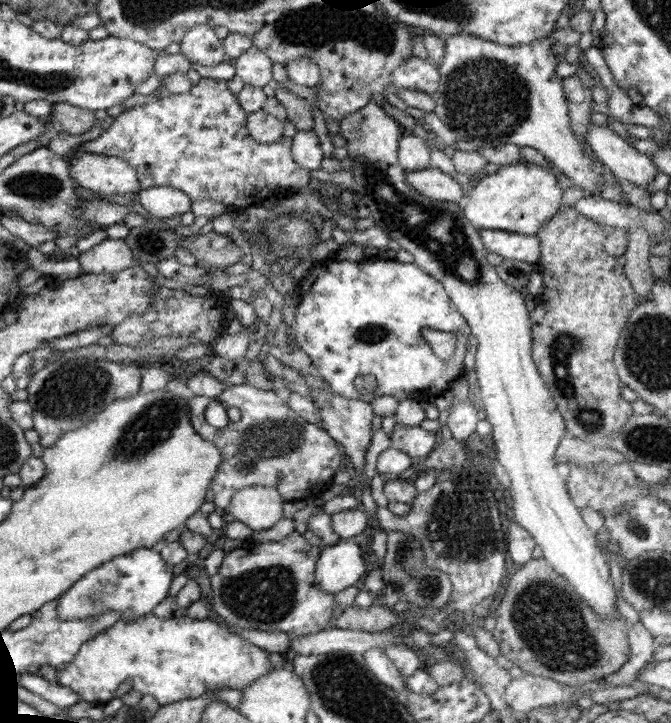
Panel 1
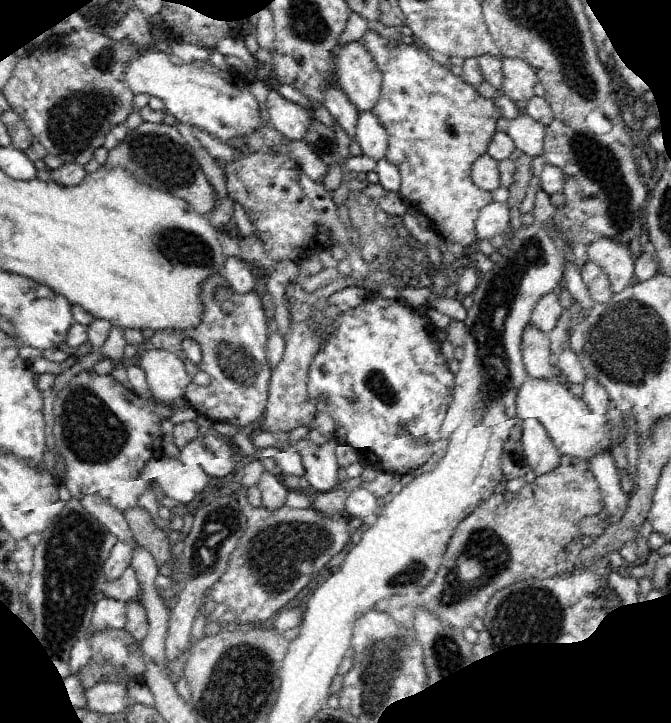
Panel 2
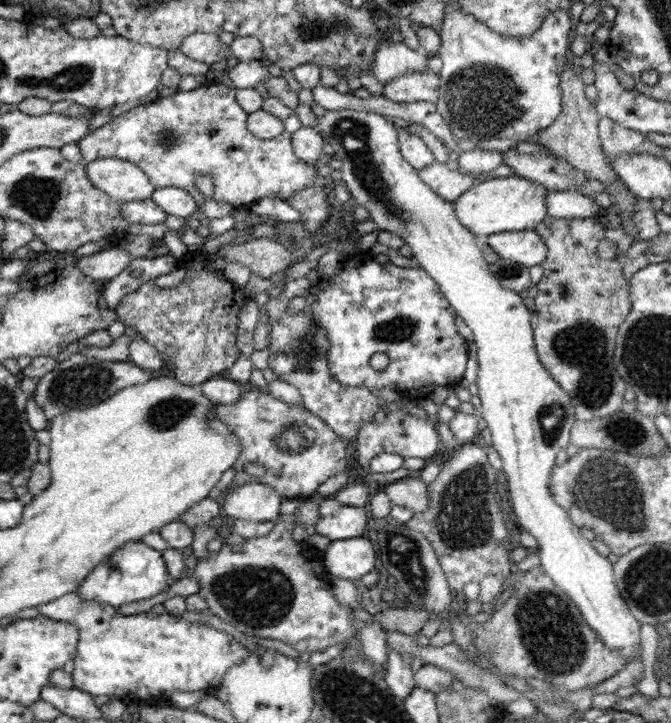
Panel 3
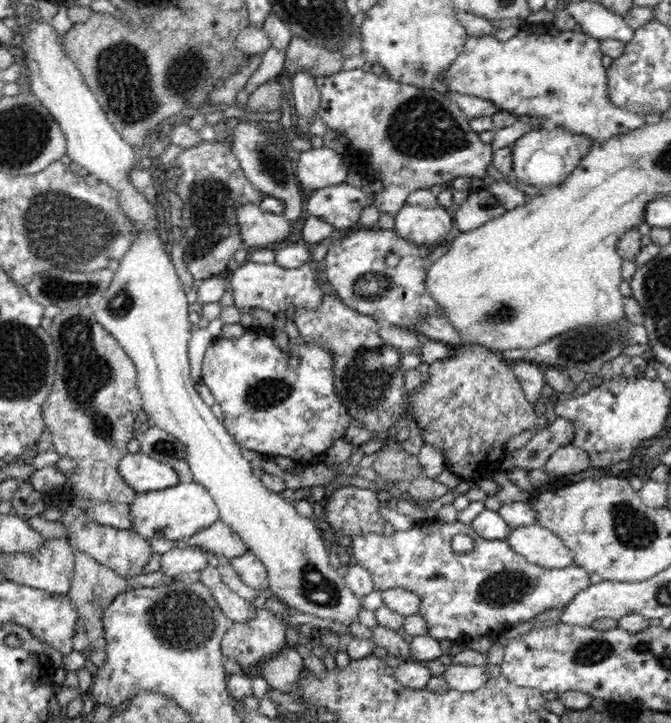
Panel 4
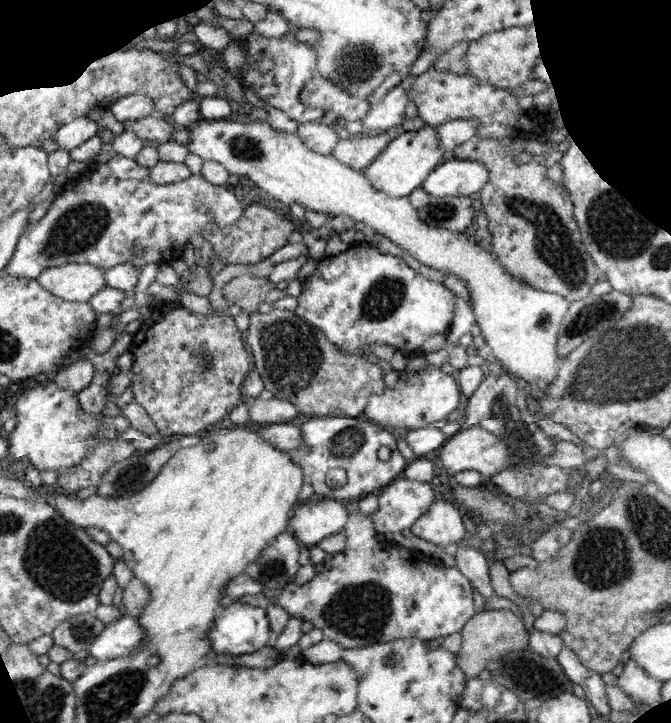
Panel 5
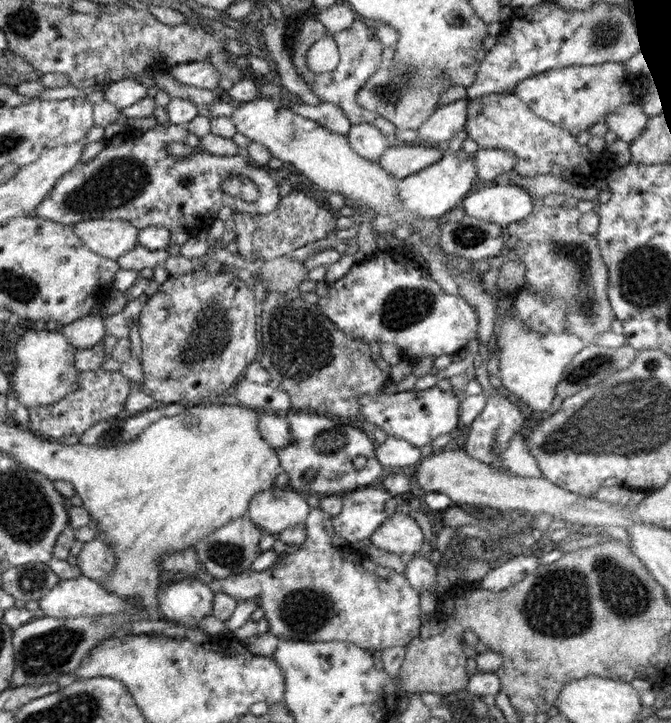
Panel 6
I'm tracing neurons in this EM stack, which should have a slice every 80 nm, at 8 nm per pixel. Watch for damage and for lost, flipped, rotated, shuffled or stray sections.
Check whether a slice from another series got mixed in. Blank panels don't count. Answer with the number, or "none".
none

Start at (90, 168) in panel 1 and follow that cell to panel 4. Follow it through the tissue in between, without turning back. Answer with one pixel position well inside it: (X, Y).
(534, 542)

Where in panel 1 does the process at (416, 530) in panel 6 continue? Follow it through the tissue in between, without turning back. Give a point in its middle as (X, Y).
(340, 566)

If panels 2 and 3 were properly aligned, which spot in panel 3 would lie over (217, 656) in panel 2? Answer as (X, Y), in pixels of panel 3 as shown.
(513, 630)

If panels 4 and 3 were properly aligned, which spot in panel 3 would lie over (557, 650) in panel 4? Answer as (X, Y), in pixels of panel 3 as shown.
(108, 77)

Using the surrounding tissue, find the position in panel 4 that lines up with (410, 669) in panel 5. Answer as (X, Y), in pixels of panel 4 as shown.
(406, 54)

